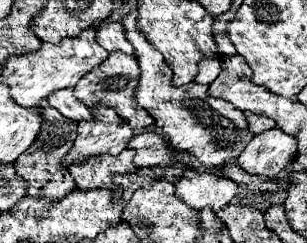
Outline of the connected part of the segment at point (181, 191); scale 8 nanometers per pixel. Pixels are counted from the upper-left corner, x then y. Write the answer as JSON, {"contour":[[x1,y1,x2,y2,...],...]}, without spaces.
{"contour":[[185,170,185,174,175,184,175,194,191,208,201,210,205,206,211,206,217,212,227,206,237,194,237,184,213,172]]}

